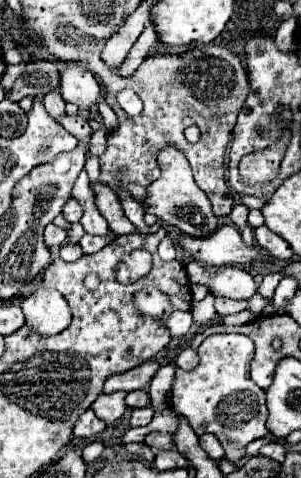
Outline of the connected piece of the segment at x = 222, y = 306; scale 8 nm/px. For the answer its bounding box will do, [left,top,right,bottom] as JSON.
[215,298,249,316]

